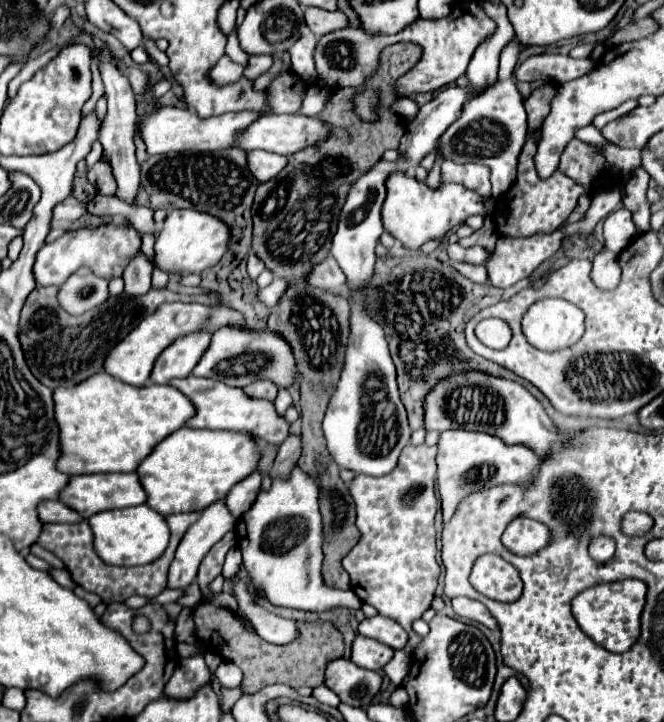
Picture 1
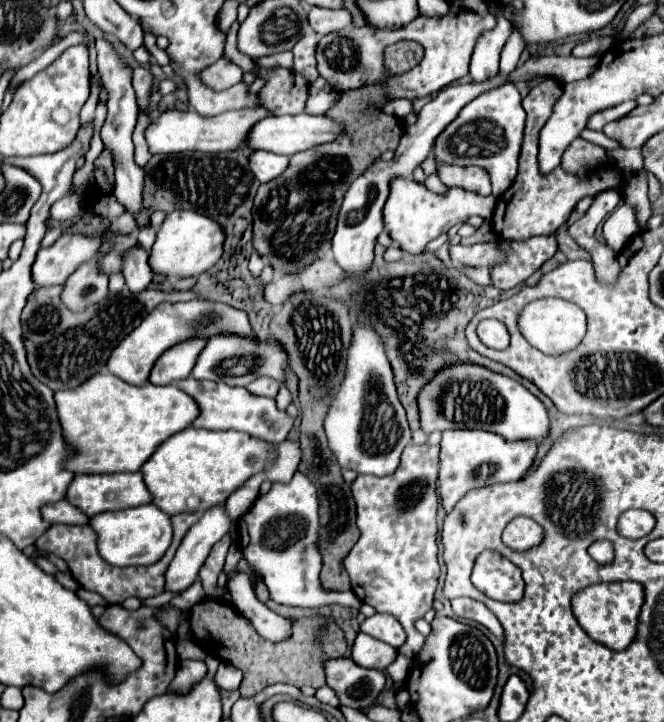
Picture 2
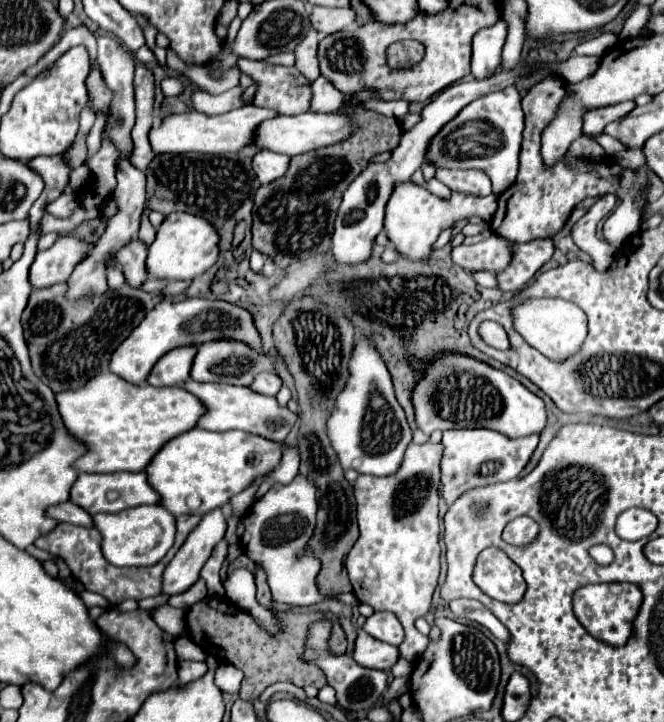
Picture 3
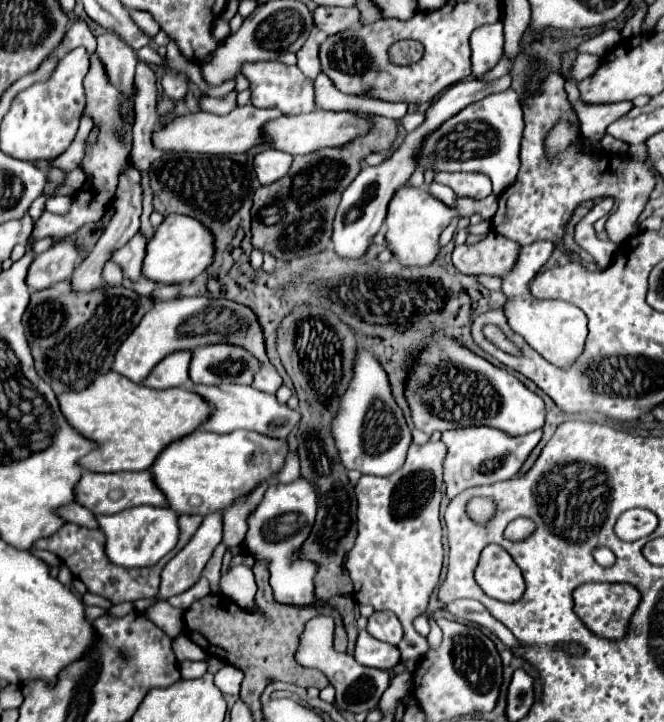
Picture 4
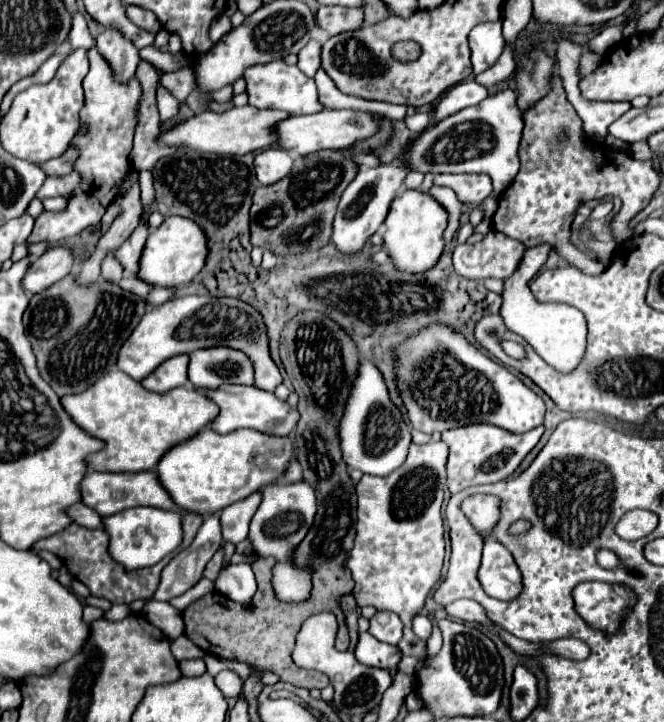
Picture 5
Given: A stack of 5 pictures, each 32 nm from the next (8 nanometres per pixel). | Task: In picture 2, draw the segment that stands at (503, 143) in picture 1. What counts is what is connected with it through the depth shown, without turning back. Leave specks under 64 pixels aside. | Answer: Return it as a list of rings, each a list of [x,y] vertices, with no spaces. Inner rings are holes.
[[[514,28],[514,32],[512,32],[512,36],[508,38],[508,42],[506,42],[504,50],[502,50],[502,56],[500,56],[500,74],[502,74],[502,76],[508,76],[508,74],[516,68],[522,48],[524,48],[524,42],[522,42],[520,34],[518,34],[516,28]],[[504,82],[502,86],[480,94],[462,108],[460,116],[436,138],[434,156],[440,162],[458,166],[474,164],[486,168],[492,178],[494,196],[498,198],[512,186],[516,178],[520,146],[524,140],[524,122],[526,112],[522,108],[522,96],[512,82]]]

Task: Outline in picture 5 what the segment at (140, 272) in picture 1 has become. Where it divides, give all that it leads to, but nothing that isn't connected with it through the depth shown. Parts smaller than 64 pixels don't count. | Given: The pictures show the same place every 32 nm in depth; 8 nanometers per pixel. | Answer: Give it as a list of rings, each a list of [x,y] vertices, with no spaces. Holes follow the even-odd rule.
[[[140,224],[136,228],[136,232],[120,246],[120,250],[114,252],[114,256],[122,264],[124,272],[128,272],[132,276],[138,276],[138,270],[140,270],[140,254],[144,252],[146,238],[148,238],[148,228],[144,224]]]

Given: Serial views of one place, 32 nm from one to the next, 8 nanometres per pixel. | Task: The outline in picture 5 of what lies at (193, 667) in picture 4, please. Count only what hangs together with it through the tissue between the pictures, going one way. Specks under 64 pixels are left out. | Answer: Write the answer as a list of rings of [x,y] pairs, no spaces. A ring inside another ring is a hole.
[[[182,660],[180,672],[182,672],[182,676],[196,678],[196,676],[202,676],[206,672],[206,664],[204,664],[204,660]]]

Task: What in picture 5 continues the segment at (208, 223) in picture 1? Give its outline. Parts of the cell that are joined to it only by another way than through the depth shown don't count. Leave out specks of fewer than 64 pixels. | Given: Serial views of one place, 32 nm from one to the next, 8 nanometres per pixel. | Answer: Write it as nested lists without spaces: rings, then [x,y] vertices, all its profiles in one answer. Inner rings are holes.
[[[168,216],[160,228],[152,230],[148,236],[140,258],[138,278],[154,286],[178,288],[192,282],[192,278],[200,274],[204,260],[208,260],[208,236],[204,236],[204,230],[194,220],[186,220],[184,216]]]

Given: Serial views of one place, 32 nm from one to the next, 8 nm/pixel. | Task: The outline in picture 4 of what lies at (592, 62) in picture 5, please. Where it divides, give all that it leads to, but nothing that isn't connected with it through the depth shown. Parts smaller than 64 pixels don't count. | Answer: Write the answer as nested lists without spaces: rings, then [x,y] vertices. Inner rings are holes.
[[[578,54],[578,56],[572,60],[572,66],[570,66],[570,68],[574,68],[574,72],[570,72],[570,74],[572,74],[572,78],[574,78],[576,82],[580,82],[580,80],[592,76],[592,74],[598,70],[598,66],[600,66],[600,56]]]

